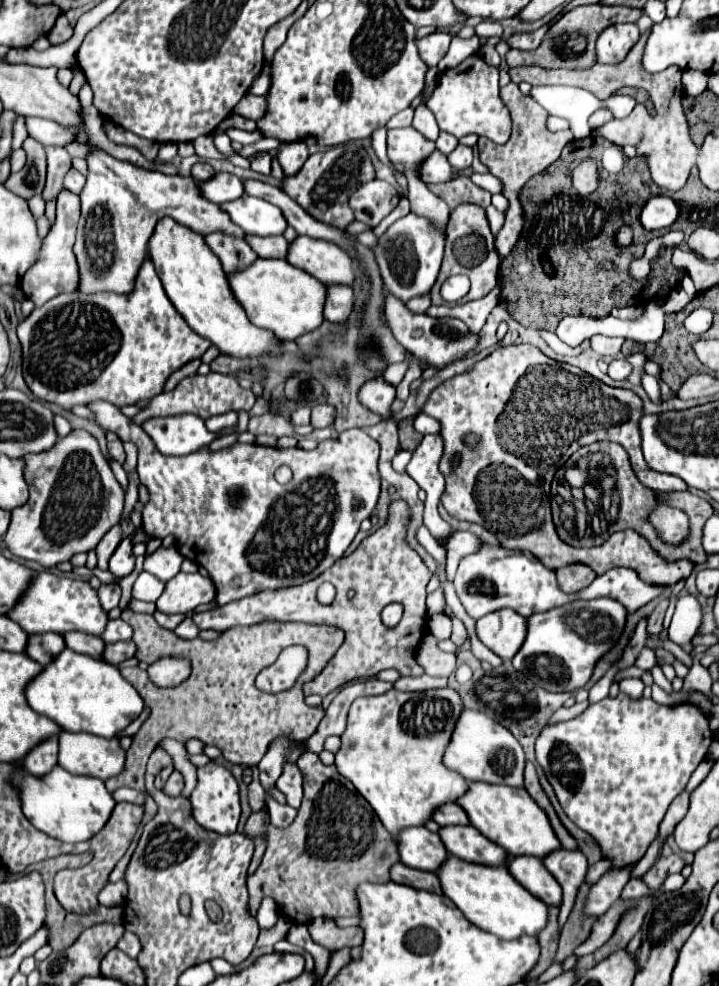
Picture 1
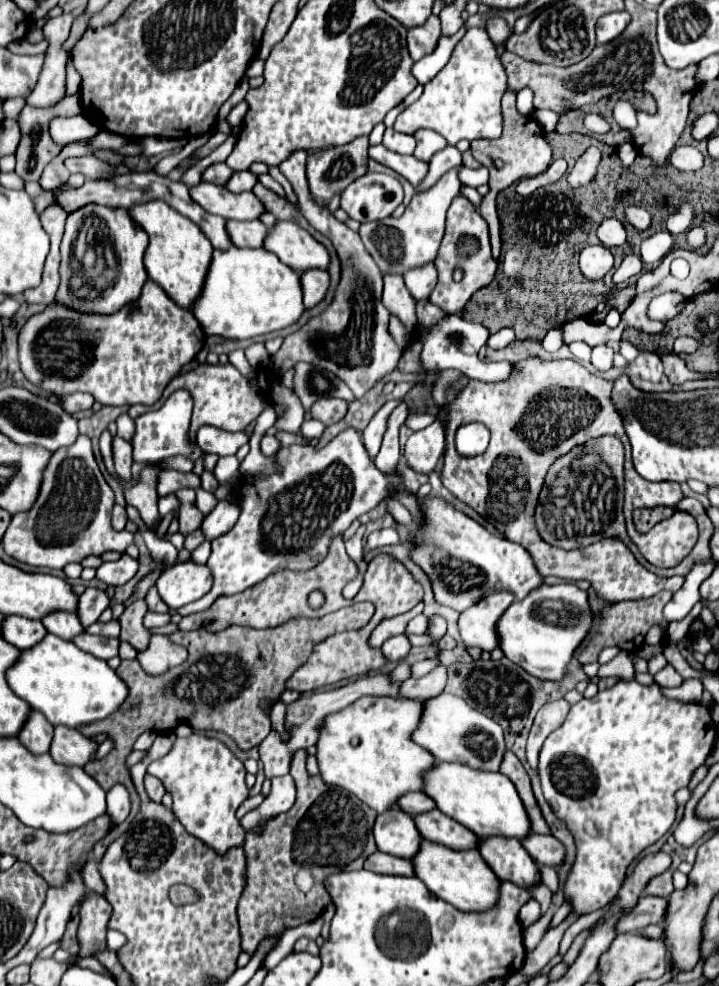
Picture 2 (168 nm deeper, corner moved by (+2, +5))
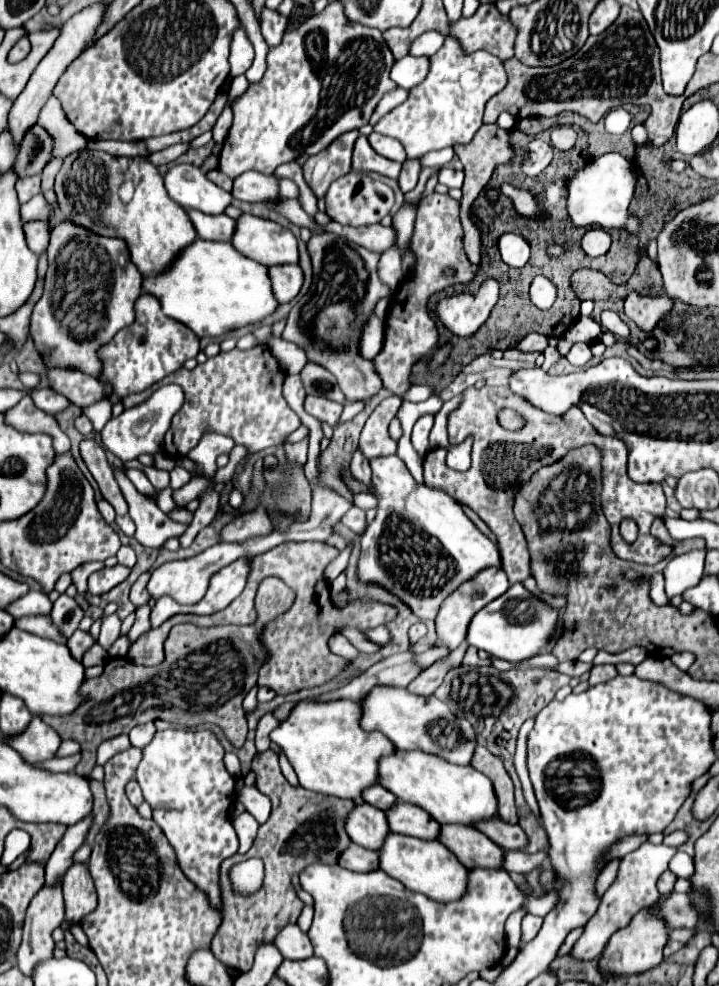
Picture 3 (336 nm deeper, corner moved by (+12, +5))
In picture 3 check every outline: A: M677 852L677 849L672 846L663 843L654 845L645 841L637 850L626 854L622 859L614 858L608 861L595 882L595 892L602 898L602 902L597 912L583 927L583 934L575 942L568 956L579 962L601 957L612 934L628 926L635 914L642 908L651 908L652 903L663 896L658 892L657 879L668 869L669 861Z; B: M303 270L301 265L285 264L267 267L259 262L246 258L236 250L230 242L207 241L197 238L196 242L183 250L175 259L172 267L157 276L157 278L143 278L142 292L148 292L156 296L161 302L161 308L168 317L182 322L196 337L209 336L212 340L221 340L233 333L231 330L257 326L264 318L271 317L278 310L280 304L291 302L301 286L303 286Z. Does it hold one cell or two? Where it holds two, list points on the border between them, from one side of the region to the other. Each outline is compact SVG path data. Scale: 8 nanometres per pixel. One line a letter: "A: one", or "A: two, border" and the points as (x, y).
A: two, border (622, 859), (619, 862), (616, 876), (602, 894), (602, 897)
B: two, border (270, 267), (271, 287), (274, 296), (280, 303)

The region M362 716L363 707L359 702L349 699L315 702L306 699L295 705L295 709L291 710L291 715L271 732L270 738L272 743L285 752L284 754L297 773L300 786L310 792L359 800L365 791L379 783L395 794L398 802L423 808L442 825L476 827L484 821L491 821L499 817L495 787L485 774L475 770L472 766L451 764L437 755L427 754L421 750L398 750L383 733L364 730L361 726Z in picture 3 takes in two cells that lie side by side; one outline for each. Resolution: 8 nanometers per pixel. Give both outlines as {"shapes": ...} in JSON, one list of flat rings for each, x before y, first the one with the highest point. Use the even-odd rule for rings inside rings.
{"shapes":[[[306,699,295,705,295,709,291,710,291,715,271,732,270,738,272,743,285,752,284,754,297,773,300,786,318,794,359,800,365,791,379,782,379,760,392,756,396,751,395,744,388,740,383,733,362,728,362,716,363,707,359,702,349,699,315,702]],[[396,749,392,756,379,760,379,775,379,785,395,794,398,802,423,808,439,824,476,827,484,821,499,817,498,798,493,783,472,766,451,764,421,750]]]}

